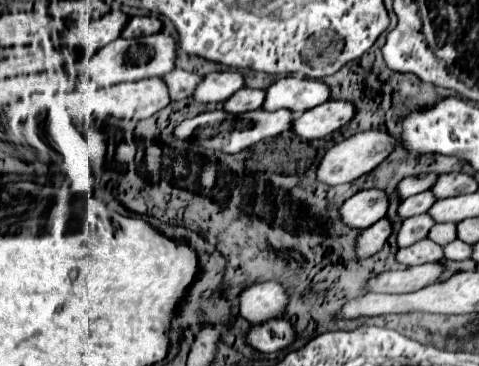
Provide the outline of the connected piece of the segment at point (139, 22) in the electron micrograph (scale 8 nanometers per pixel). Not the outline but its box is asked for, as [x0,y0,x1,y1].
[122,16,162,38]

